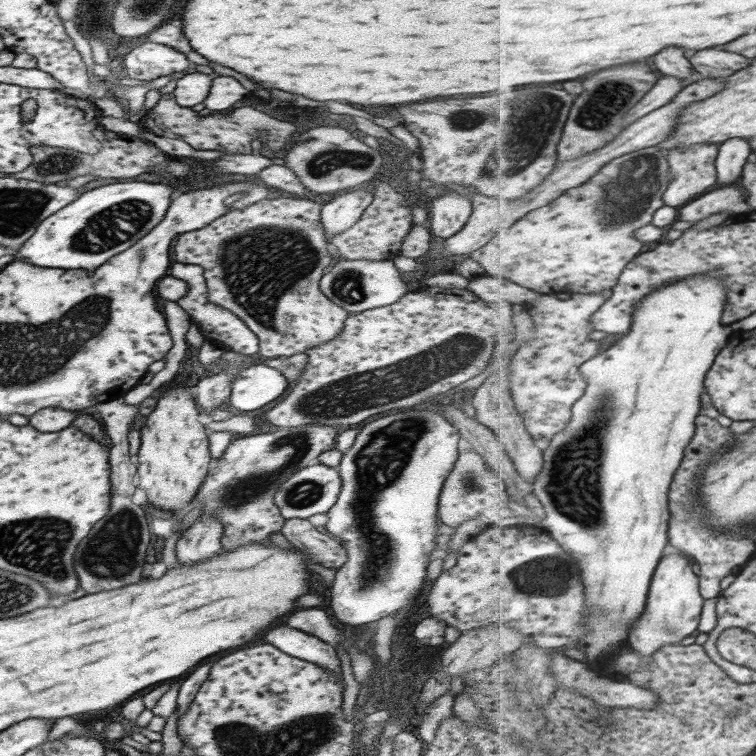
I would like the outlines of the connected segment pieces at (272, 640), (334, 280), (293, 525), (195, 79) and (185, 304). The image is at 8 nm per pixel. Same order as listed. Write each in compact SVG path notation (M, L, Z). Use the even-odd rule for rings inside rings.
M269 626L263 632L261 640L289 656L311 662L321 670L341 677L340 660L335 654L335 649L313 635L287 626Z
M393 258L371 261L341 259L335 266L327 268L318 280L318 289L325 298L350 314L393 304L402 294L407 293L401 273L393 266Z
M284 519L280 532L287 542L323 568L337 569L345 562L343 548L328 535L318 532L307 519Z
M182 74L181 78L175 81L175 88L172 91L175 102L182 107L190 108L203 102L209 92L211 78L205 74Z
M175 262L169 266L169 275L179 278L187 284L187 292L176 303L190 316L191 322L196 325L198 332L205 340L217 344L219 348L238 352L241 355L255 354L258 351L258 338L251 332L242 320L239 320L230 310L215 306L207 300L206 284L202 275L202 267Z

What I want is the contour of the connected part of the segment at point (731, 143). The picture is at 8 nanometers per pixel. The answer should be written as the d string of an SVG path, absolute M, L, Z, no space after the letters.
M731 138L719 144L719 157L716 165L718 170L717 186L729 186L733 182L741 182L744 166L751 156L751 144L745 138Z

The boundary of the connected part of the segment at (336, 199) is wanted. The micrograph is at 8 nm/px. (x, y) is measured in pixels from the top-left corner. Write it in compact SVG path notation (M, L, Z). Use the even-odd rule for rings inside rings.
M349 190L333 195L331 201L322 203L320 221L327 241L337 233L348 229L372 201L372 195L365 190Z

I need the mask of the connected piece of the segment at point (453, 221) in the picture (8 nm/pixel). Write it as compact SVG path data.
M447 192L426 205L426 228L444 240L462 229L472 211L471 201L457 192Z

